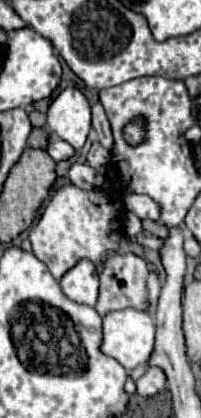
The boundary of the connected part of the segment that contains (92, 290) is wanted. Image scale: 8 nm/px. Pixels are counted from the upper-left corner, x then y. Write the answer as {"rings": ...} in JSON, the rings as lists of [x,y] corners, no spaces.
{"rings":[[[79,261],[61,277],[59,283],[71,301],[95,307],[99,297],[99,275],[91,261]]]}

